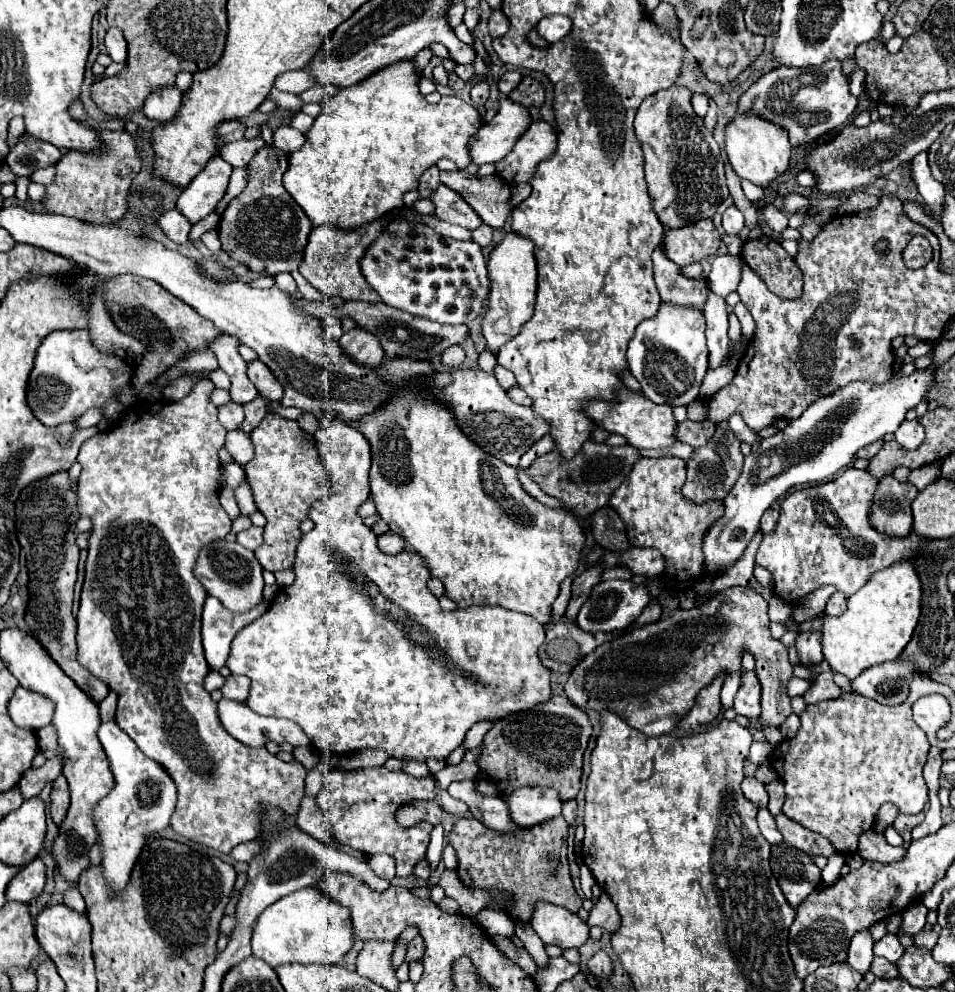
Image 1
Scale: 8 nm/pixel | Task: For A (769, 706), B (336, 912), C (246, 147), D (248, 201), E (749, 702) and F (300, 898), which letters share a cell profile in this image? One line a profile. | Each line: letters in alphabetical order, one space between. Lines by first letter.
A
B F
C
D
E

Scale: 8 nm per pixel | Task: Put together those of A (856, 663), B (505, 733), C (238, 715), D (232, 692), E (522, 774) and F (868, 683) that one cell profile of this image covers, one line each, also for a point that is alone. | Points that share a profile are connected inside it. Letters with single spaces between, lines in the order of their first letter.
A
B E
C
D
F

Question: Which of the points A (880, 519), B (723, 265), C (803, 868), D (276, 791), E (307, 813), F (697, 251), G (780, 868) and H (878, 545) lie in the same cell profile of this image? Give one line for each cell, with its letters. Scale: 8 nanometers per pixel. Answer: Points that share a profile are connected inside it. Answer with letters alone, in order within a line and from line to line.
A
B
C G
D
E
F
H

